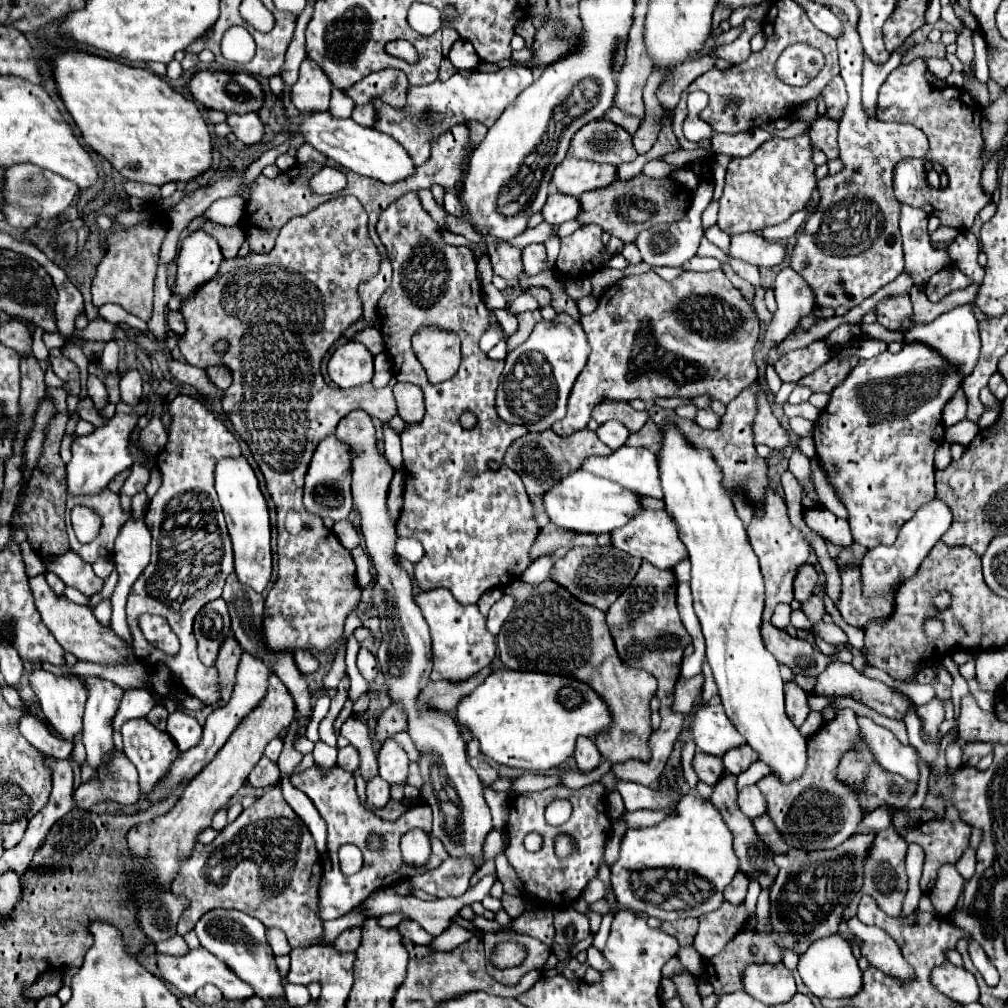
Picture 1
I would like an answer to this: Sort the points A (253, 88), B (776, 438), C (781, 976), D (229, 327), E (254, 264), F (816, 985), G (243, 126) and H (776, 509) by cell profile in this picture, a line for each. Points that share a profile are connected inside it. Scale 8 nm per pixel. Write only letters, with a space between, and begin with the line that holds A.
A
B
C
D E
F
G
H

